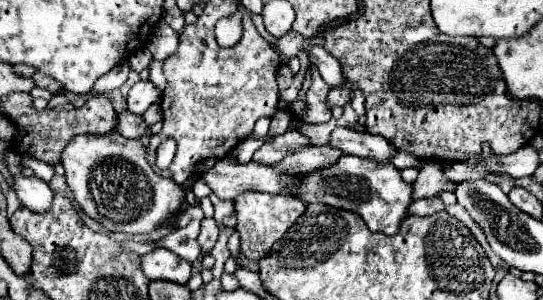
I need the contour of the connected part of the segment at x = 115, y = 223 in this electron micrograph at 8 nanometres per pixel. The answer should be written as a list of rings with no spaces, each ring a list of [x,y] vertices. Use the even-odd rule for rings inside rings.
[[[117,132],[77,136],[63,150],[61,164],[79,206],[109,232],[147,234],[187,205],[181,186],[153,172],[145,158],[145,146],[137,138],[125,138]]]

